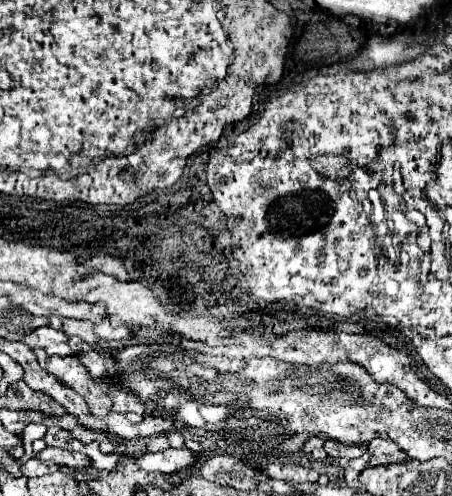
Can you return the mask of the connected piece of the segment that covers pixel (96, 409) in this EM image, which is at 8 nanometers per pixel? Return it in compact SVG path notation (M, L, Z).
M36 348L32 352L46 372L54 374L62 384L70 386L86 400L90 414L102 416L102 412L110 412L112 398L106 398L102 388L92 380L88 368L76 356L66 356L66 358L48 356L42 348Z

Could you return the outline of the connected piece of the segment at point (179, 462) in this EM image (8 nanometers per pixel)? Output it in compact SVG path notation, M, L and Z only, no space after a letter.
M186 446L174 450L168 448L164 452L156 454L142 454L136 458L136 464L146 470L146 472L162 472L162 474L172 474L184 468L192 468L192 464L198 460L196 452L188 450Z

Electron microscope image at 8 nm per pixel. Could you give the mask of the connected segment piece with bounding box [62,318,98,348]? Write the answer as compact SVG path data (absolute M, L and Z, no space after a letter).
M62 318L62 330L68 336L80 336L84 342L88 342L92 348L98 342L96 334L92 332L92 324L90 322L82 322L82 320L74 320L74 318Z

